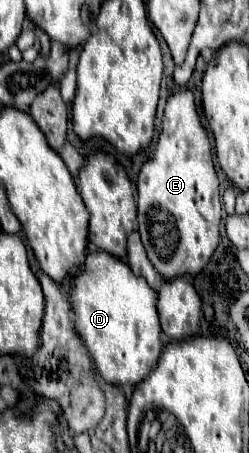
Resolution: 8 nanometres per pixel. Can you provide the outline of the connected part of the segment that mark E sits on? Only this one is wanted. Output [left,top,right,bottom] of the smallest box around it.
[137,91,223,279]

